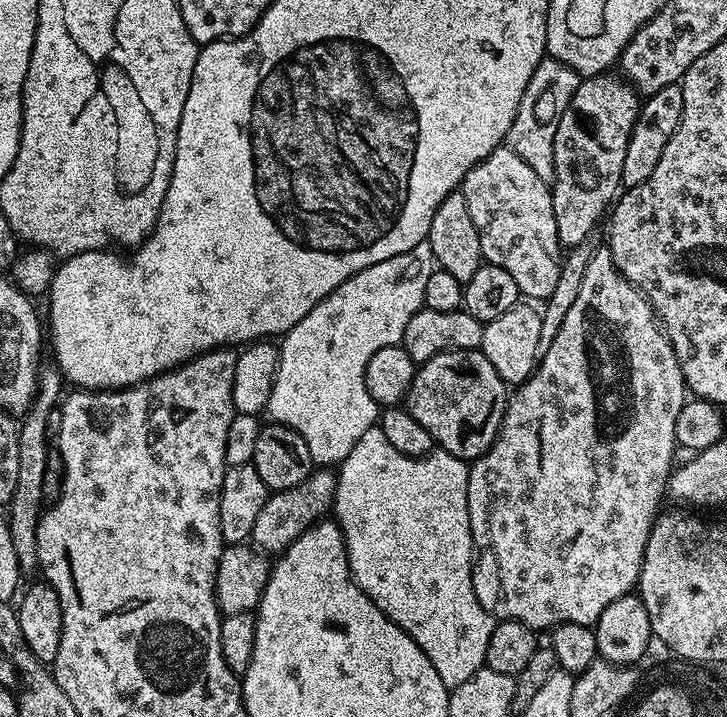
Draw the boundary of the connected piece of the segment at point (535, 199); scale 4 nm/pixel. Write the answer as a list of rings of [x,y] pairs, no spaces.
[[[501,146],[465,174],[462,191],[470,217],[478,230],[483,259],[494,266],[502,266],[502,270],[518,282],[521,297],[532,302],[547,302],[550,294],[554,294],[554,286],[558,286],[562,263],[562,245],[558,238],[558,222],[554,222],[554,202],[549,181],[538,178],[538,174],[534,174],[534,170],[530,170],[530,166],[526,166],[526,162],[522,162],[512,148]]]

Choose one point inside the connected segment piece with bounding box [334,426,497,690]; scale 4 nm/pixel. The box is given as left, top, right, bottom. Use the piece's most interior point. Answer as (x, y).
(409, 516)

